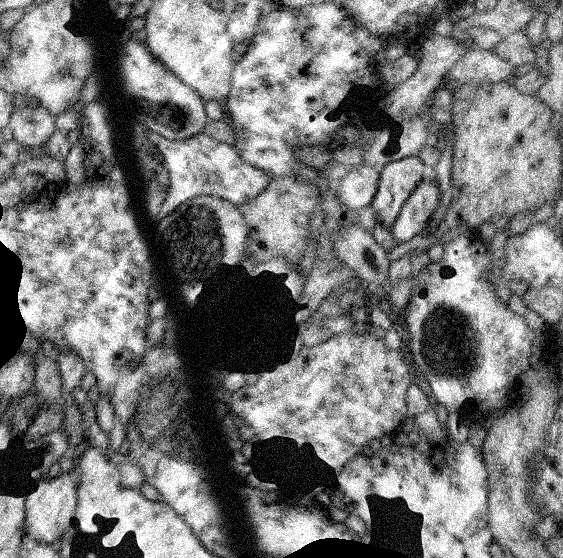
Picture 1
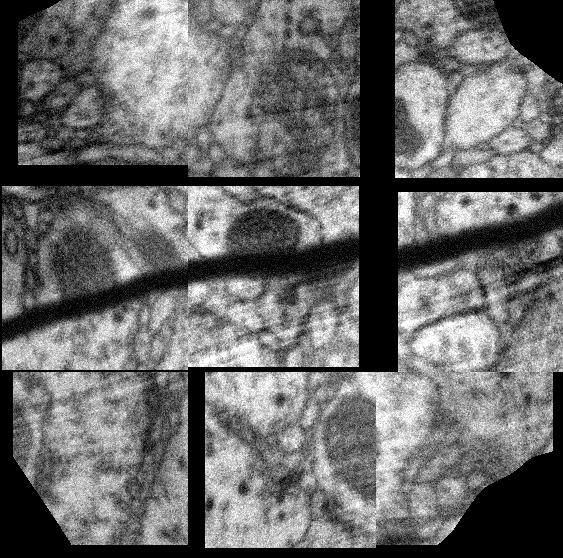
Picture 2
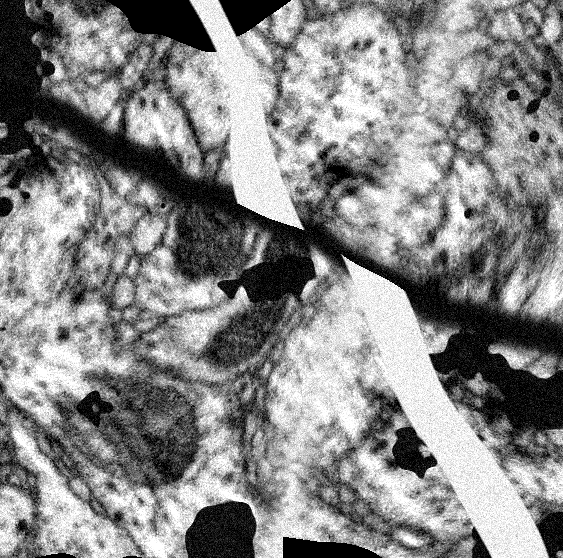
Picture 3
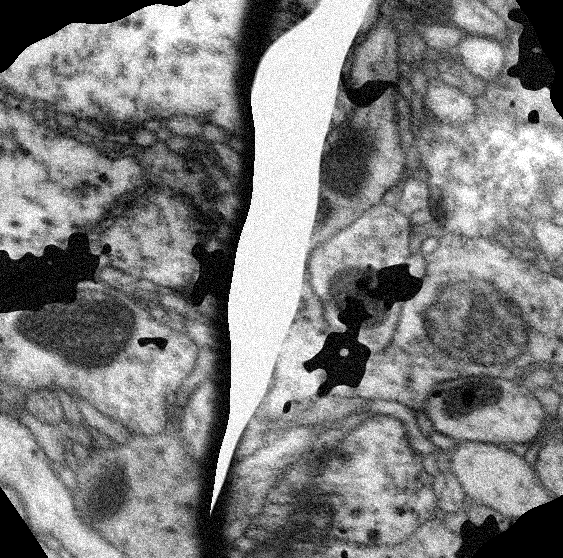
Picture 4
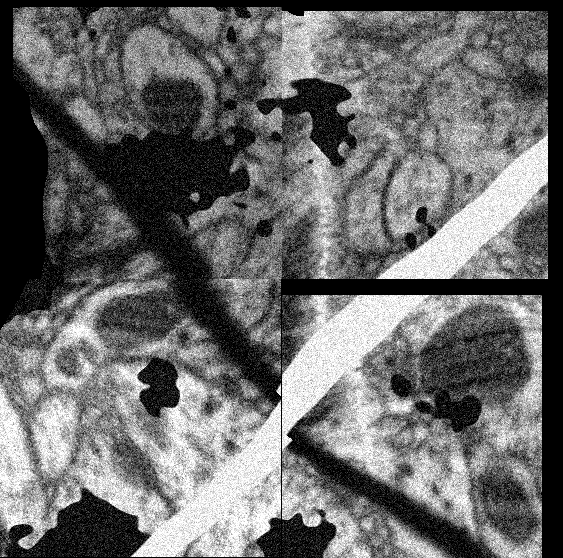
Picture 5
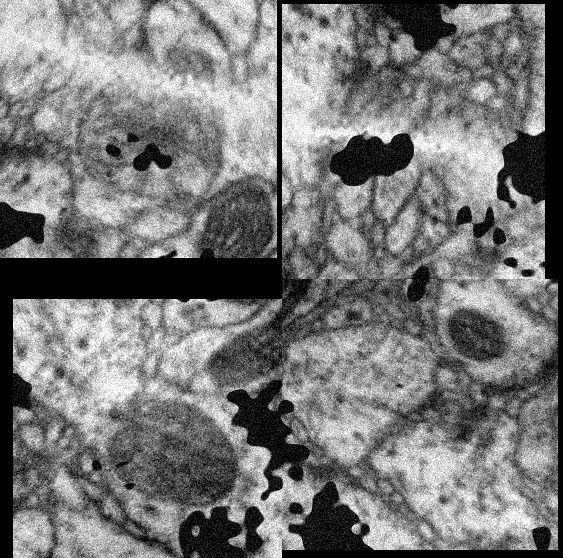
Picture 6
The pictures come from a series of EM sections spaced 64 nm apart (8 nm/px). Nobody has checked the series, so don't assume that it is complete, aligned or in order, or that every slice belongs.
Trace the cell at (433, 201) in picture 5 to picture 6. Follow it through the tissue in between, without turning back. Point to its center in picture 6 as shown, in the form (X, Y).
(400, 235)

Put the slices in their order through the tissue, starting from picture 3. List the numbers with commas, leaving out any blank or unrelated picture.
3, 6, 1, 2, 4, 5

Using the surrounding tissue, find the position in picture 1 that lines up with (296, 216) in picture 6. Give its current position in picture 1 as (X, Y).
(271, 207)

